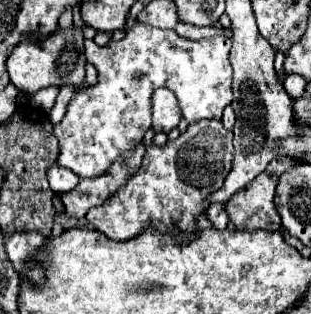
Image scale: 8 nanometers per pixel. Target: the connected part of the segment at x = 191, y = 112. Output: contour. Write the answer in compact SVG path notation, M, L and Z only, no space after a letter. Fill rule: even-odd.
M144 23L134 25L126 31L124 39L110 41L108 45L100 47L93 39L85 39L84 53L88 63L96 67L98 81L90 87L80 89L68 103L64 119L54 125L54 133L60 143L58 163L74 171L80 179L94 179L104 175L114 161L122 159L128 151L134 149L134 143L142 141L146 131L152 126L150 119L150 99L156 87L166 87L176 93L182 117L188 123L196 123L200 119L220 119L222 111L228 103L232 103L232 65L228 61L228 53L232 47L232 39L226 35L216 35L210 39L188 41L180 37L172 29L156 29L146 27Z

